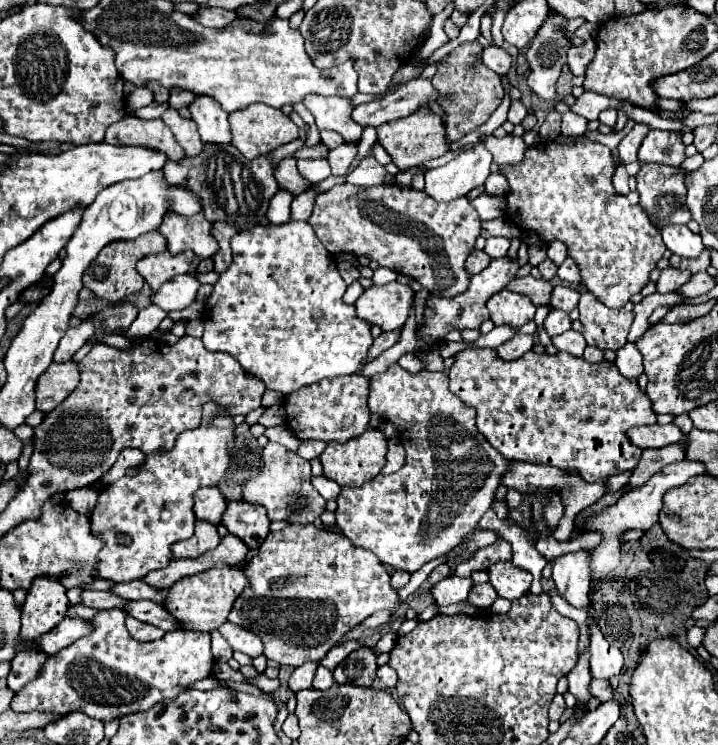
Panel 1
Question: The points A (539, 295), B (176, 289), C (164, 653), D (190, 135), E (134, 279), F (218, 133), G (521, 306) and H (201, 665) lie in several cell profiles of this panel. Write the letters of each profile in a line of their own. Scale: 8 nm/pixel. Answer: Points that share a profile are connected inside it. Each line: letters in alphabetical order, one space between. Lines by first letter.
A
B
C H
D
E
F
G

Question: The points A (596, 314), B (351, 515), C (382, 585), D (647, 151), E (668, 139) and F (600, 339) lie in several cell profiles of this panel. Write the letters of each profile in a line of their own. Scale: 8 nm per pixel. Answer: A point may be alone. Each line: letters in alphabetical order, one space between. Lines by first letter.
A F
B
C
D E

